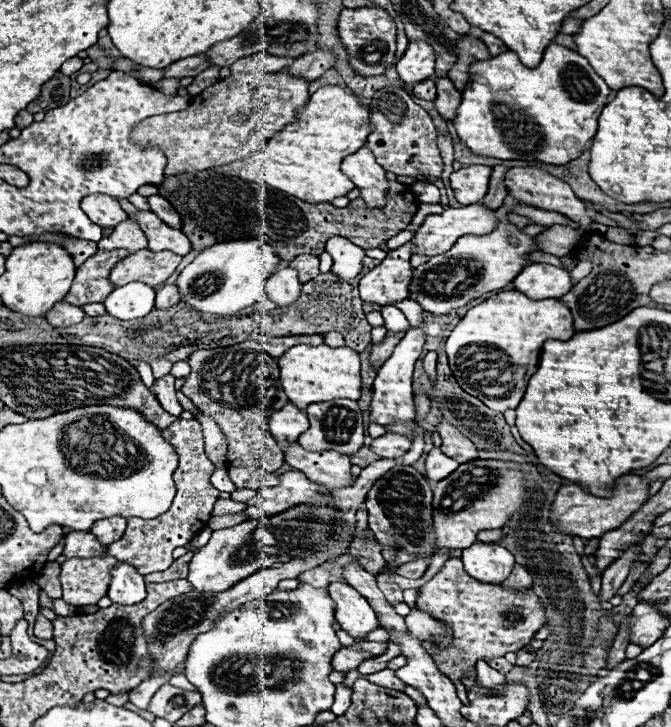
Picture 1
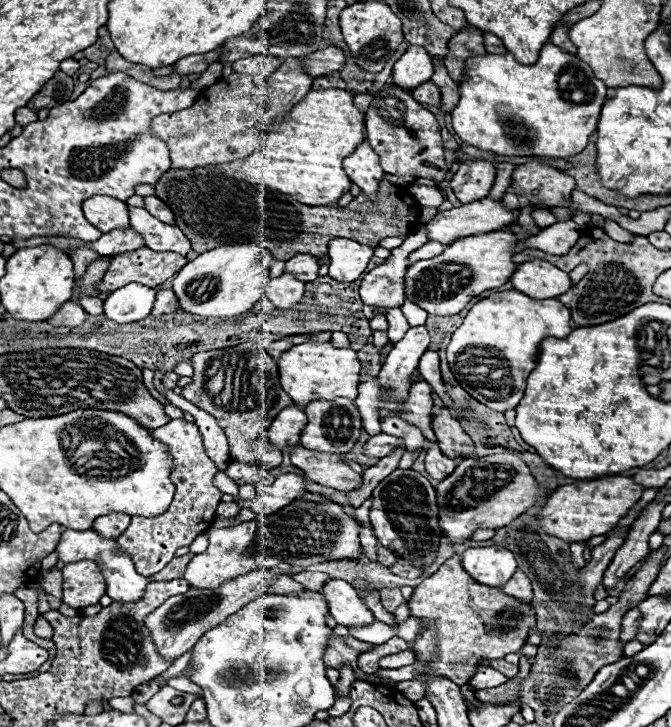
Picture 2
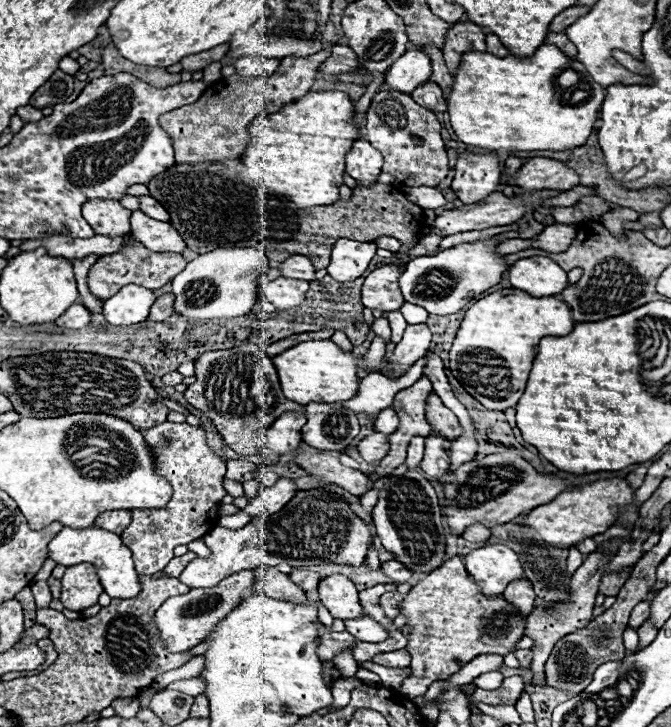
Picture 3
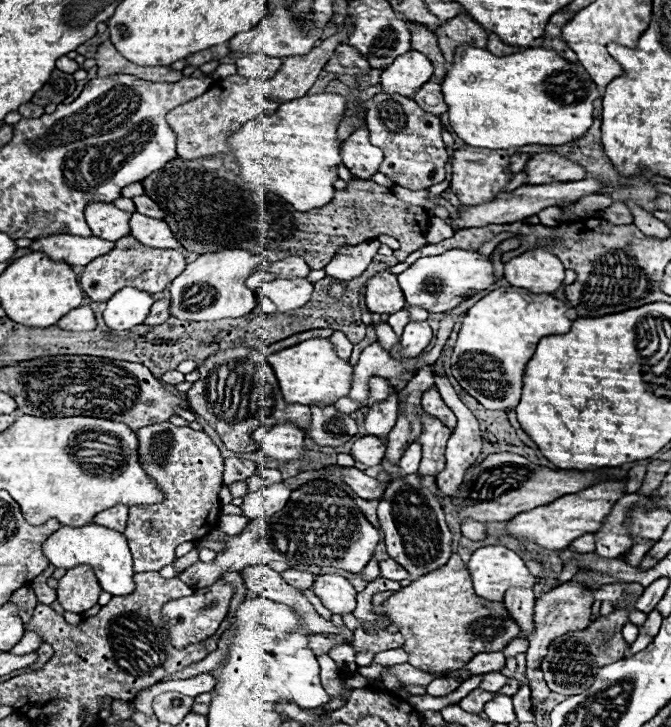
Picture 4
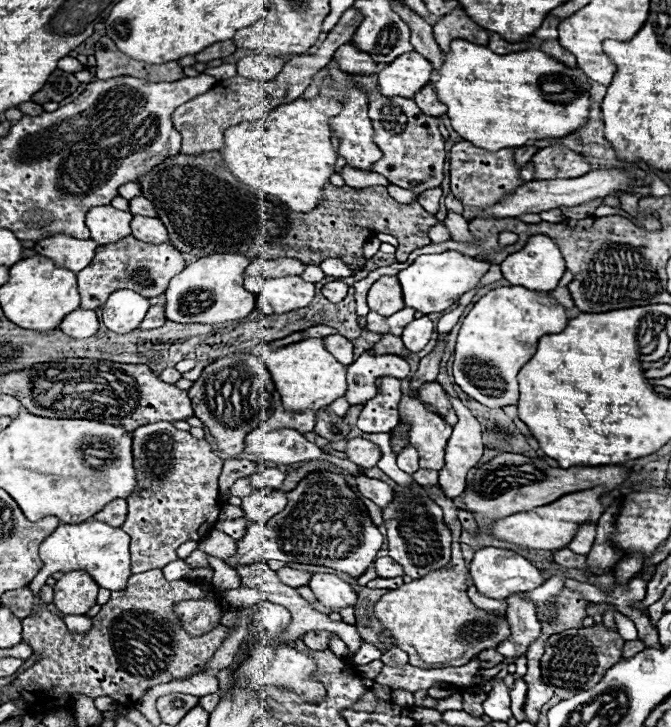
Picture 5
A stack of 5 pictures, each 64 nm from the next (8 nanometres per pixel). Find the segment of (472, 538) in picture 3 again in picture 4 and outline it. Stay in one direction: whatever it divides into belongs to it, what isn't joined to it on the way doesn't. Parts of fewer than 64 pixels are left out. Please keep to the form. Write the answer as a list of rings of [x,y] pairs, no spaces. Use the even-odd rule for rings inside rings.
[[[462,520],[462,536],[470,538],[470,540],[482,540],[486,536],[486,526],[482,522],[474,522],[474,520]]]

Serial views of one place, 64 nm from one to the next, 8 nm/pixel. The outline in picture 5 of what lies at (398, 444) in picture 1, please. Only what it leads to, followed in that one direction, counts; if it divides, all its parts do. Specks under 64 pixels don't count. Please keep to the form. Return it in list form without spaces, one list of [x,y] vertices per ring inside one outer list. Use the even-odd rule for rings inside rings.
[[[352,438],[346,442],[346,458],[360,468],[374,468],[380,460],[380,450],[376,444],[364,438]]]

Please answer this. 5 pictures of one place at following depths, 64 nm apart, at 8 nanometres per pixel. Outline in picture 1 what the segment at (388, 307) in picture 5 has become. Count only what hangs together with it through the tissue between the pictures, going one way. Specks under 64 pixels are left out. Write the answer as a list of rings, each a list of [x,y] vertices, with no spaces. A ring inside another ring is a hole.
[[[406,242],[396,250],[390,250],[380,266],[370,270],[360,280],[360,298],[370,304],[390,306],[408,298],[408,284],[412,276],[410,256],[414,244]]]

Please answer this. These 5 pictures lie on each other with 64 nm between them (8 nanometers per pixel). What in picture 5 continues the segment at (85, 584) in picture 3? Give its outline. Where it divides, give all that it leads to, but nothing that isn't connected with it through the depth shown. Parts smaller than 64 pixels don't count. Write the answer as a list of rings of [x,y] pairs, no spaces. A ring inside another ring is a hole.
[[[68,572],[54,586],[52,604],[66,616],[86,614],[96,604],[98,584],[86,572]]]

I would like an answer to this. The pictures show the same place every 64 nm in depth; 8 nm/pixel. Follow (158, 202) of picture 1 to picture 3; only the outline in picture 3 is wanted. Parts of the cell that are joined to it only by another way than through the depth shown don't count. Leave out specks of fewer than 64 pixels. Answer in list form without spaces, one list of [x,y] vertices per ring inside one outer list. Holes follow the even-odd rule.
[[[142,196],[142,198],[138,198],[140,200],[140,210],[146,214],[146,216],[150,216],[150,218],[154,218],[154,220],[160,220],[160,222],[168,222],[168,212],[152,198],[152,196]]]

